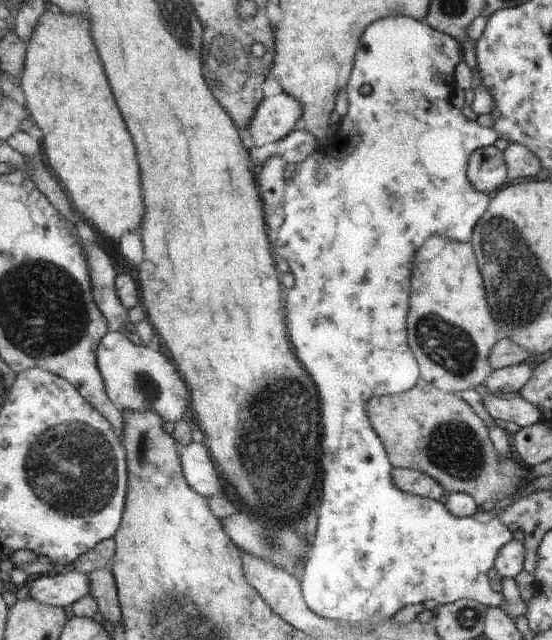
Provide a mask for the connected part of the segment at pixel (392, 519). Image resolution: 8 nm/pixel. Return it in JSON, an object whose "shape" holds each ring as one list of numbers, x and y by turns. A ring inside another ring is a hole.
{"shape":[[389,16,381,22,373,22,369,30,365,30,365,38,361,38,361,50,357,50,357,64,353,66,351,78,348,81,348,111,339,123,339,134,326,147,317,148,302,163,297,165,297,173,284,188,285,222,275,232,277,234,277,252,285,258,291,272,295,276,295,286,287,292,289,302,289,334,293,334,293,346,297,346,297,358,305,362,305,370,312,374,317,386,321,386,321,402,323,406,323,422,325,428,325,494,321,494,317,511,317,528,310,544,310,554,302,569,295,574,301,585,302,597,311,612,317,616,333,619,339,622,353,624,385,624,391,622,391,617,407,604,421,604,429,599,438,602,439,606,461,599,471,599,475,602,500,607,504,604,504,595,493,592,489,588,487,572,495,568,496,557,508,542,513,540,513,533,507,525,496,517,479,522,473,517,457,517,440,501,410,495,397,488,393,482,393,466,384,443,371,426,367,415,367,402,373,397,397,395,416,386,420,378,419,361,408,345,407,331,407,298,409,298,409,278,411,278,411,262,415,250,419,248,431,234,449,234,453,240,467,240,474,232,479,220,488,210,491,202,488,195,475,188,467,178,467,163,470,154,480,147,495,144,500,135,492,128,482,127,476,120,469,121,460,110,451,106,451,86,455,84,455,66,463,60,463,48,459,41,451,35,437,31,425,20,415,20,410,16]]}

